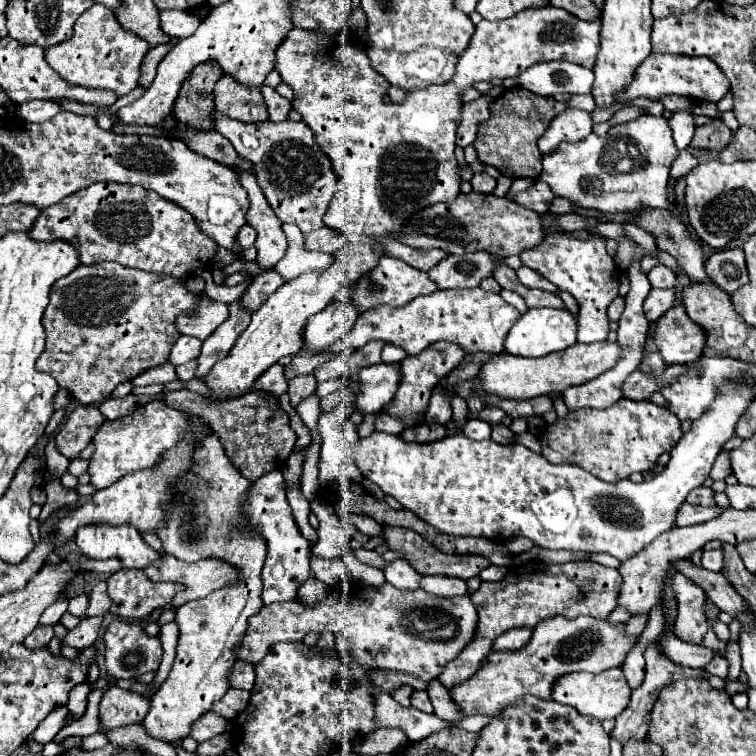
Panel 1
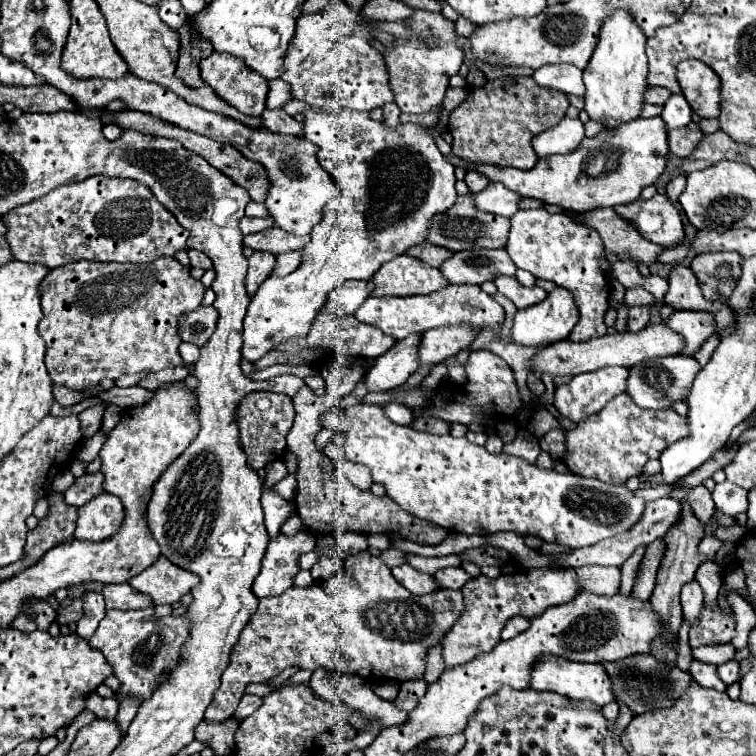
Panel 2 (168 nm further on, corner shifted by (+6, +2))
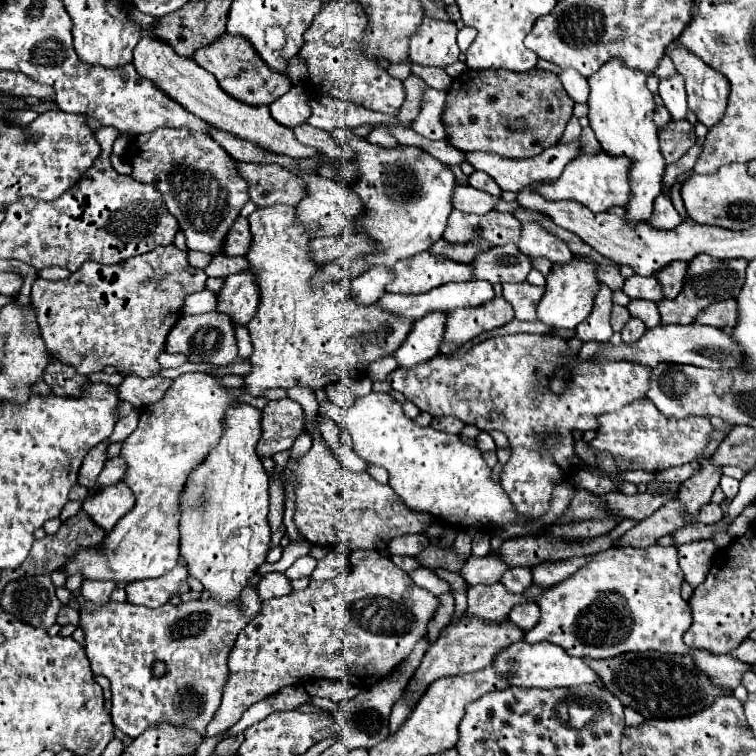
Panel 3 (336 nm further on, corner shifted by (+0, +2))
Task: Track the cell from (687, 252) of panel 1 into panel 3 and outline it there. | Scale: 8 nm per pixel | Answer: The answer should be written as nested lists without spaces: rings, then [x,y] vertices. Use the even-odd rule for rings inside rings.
[[[660,193],[656,197],[656,201],[654,201],[654,213],[652,213],[650,225],[656,227],[656,229],[674,229],[680,221],[682,221],[682,217],[674,209],[670,197],[664,195],[664,193]]]

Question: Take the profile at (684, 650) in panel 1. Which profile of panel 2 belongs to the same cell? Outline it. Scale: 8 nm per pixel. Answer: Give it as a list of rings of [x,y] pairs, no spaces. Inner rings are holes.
[[[726,643],[726,645],[710,645],[710,647],[702,645],[702,647],[692,649],[692,657],[696,661],[710,663],[710,665],[720,665],[720,663],[732,661],[734,653],[736,653],[736,649],[730,643]]]

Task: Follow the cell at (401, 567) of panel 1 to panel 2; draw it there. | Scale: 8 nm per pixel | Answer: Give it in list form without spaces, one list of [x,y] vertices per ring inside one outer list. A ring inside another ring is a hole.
[[[408,563],[394,567],[392,575],[396,577],[396,581],[400,581],[400,585],[404,585],[410,593],[416,593],[416,595],[426,595],[426,593],[432,593],[436,589],[432,575],[420,573],[420,571],[412,569]]]

